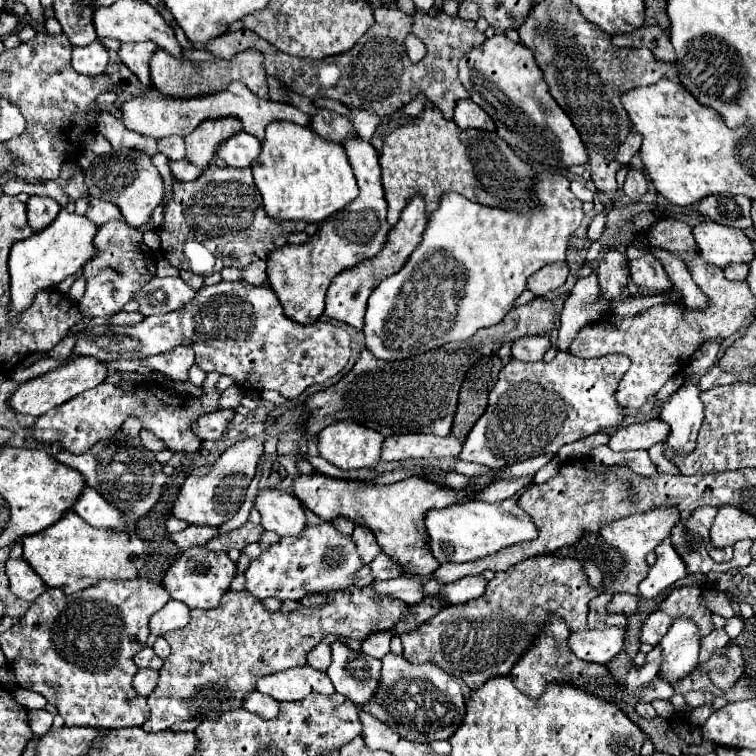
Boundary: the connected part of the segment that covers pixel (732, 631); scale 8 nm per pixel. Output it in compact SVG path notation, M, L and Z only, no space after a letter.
M732 616L730 620L726 620L724 630L726 630L726 634L730 636L730 640L734 640L734 638L736 638L736 636L742 632L742 626L744 626L742 618L740 618L740 616Z

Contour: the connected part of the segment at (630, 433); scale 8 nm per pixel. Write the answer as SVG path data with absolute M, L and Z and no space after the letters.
M662 420L636 422L630 426L620 426L610 434L608 446L612 450L648 450L656 442L670 434L670 426Z

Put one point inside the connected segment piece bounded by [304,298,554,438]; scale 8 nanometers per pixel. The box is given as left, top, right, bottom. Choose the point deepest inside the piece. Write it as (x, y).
(419, 394)

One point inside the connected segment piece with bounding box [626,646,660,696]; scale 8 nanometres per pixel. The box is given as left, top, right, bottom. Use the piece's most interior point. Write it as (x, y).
(639, 675)

